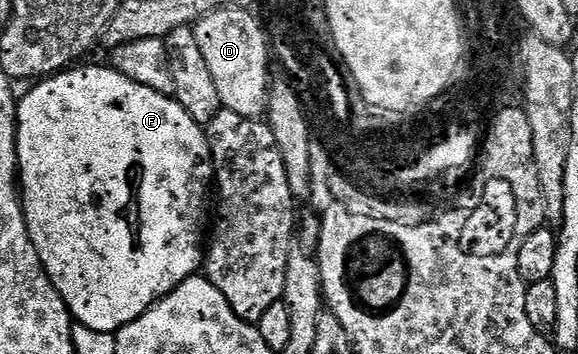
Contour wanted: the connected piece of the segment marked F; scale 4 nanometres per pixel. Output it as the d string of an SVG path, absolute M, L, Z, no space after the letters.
M76 65L71 69L65 69L51 77L45 77L32 87L23 96L19 96L16 105L16 161L18 164L18 187L22 192L22 202L24 205L24 220L28 226L28 236L34 245L34 249L38 253L38 257L44 266L44 272L50 277L50 281L54 285L54 289L62 297L62 301L68 307L68 311L72 314L73 320L77 324L80 323L84 327L89 327L92 333L115 333L124 327L130 321L134 321L139 315L146 314L159 299L169 295L176 286L182 281L186 281L192 275L197 274L202 267L202 244L206 239L206 223L204 227L204 210L210 207L210 184L214 179L212 170L212 154L208 148L208 136L205 128L201 124L194 121L194 117L190 117L190 113L186 113L186 109L182 109L182 105L176 102L175 98L158 93L154 89L146 89L146 85L138 85L134 81L130 81L126 77L122 77L122 73L118 73L111 65L104 67L80 67L84 65Z

